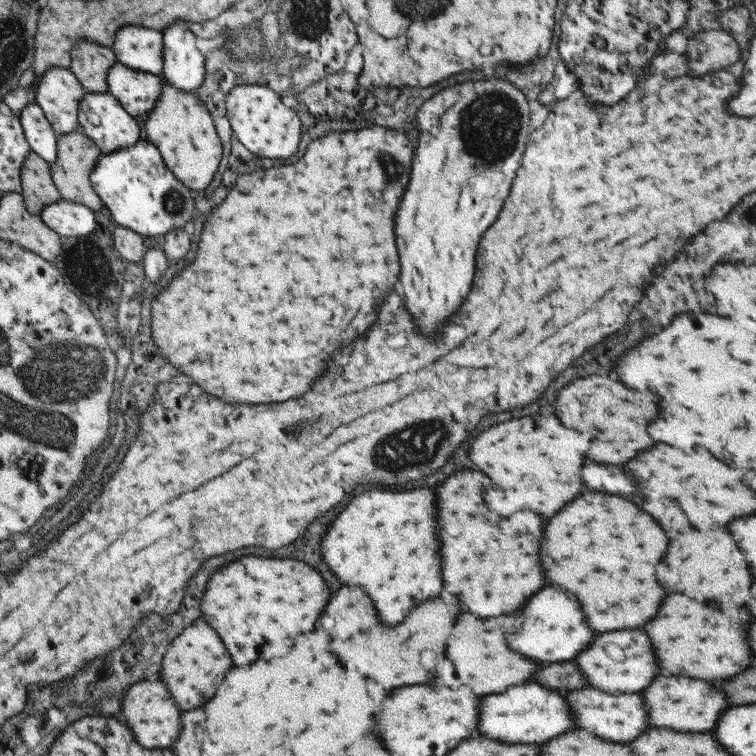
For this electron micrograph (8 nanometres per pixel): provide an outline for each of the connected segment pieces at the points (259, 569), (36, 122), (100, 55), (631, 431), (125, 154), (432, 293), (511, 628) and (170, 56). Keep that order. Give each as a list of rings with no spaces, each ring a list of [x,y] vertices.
[[[246,556],[210,578],[200,610],[204,620],[222,636],[234,664],[242,666],[258,658],[270,660],[274,656],[286,656],[292,648],[286,642],[304,632],[312,632],[330,598],[332,594],[322,574],[306,562]]]
[[[29,102],[18,115],[23,133],[30,149],[48,163],[58,160],[58,134],[52,128],[44,111],[36,104]]]
[[[84,40],[74,42],[70,56],[70,70],[87,92],[109,92],[106,72],[117,62],[112,49]]]
[[[590,376],[576,380],[558,392],[556,400],[556,412],[562,424],[566,428],[600,428],[602,438],[594,438],[590,446],[590,456],[596,462],[604,464],[622,464],[632,458],[636,458],[636,452],[644,452],[656,442],[648,434],[648,422],[652,418],[660,416],[660,398],[652,394],[652,390],[638,392],[634,388],[628,388],[612,378],[602,378],[602,376]]]
[[[143,138],[130,148],[102,154],[90,172],[90,182],[116,223],[140,236],[166,236],[175,229],[189,229],[196,206],[192,191],[166,166],[160,151]]]
[[[490,78],[478,84],[466,82],[460,84],[460,88],[454,86],[442,90],[440,96],[436,94],[420,106],[418,150],[412,164],[412,180],[402,198],[402,208],[398,210],[396,244],[404,270],[400,274],[404,306],[412,318],[416,318],[414,322],[426,338],[434,340],[440,328],[448,322],[446,318],[450,318],[466,300],[474,282],[478,242],[500,214],[520,168],[528,137],[534,129],[530,126],[530,106],[526,97],[514,84],[500,78]]]
[[[464,608],[458,614],[458,622],[454,624],[448,640],[446,640],[446,650],[441,665],[436,666],[436,674],[430,680],[438,687],[470,687],[476,695],[492,695],[504,692],[510,686],[524,684],[532,678],[532,674],[544,665],[545,662],[536,662],[522,656],[520,652],[508,647],[506,638],[510,634],[516,634],[516,630],[522,628],[526,622],[526,616],[498,616],[498,618],[482,618],[475,614],[470,614]]]
[[[176,20],[172,25],[166,26],[162,36],[162,57],[164,57],[163,74],[168,84],[176,86],[178,90],[186,90],[192,94],[198,95],[198,88],[204,80],[206,74],[205,56],[201,54],[196,47],[196,36],[185,28],[186,22],[184,20]]]

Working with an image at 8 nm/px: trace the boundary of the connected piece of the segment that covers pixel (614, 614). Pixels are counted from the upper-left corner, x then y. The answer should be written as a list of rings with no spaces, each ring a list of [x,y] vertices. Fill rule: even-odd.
[[[588,492],[582,494],[578,500],[572,500],[570,506],[562,508],[562,512],[552,516],[550,524],[546,524],[542,562],[548,568],[550,584],[558,584],[560,588],[566,588],[570,594],[578,596],[586,612],[588,624],[598,632],[608,632],[622,628],[638,628],[658,614],[668,592],[658,582],[654,566],[664,560],[666,552],[668,536],[656,520],[650,520],[650,514],[642,512],[636,504],[620,496]]]

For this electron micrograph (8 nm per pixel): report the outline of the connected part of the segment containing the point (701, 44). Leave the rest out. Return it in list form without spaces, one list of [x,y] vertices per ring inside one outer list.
[[[698,31],[688,38],[686,59],[692,74],[702,75],[710,71],[724,69],[740,60],[740,46],[726,31]]]

